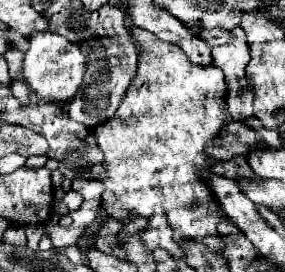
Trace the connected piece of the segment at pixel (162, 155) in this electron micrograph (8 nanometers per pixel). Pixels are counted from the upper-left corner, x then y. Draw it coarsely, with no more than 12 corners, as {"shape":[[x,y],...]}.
{"shape":[[131,25],[121,117],[93,127],[103,209],[149,217],[219,253],[201,179],[225,125],[221,69]]}

